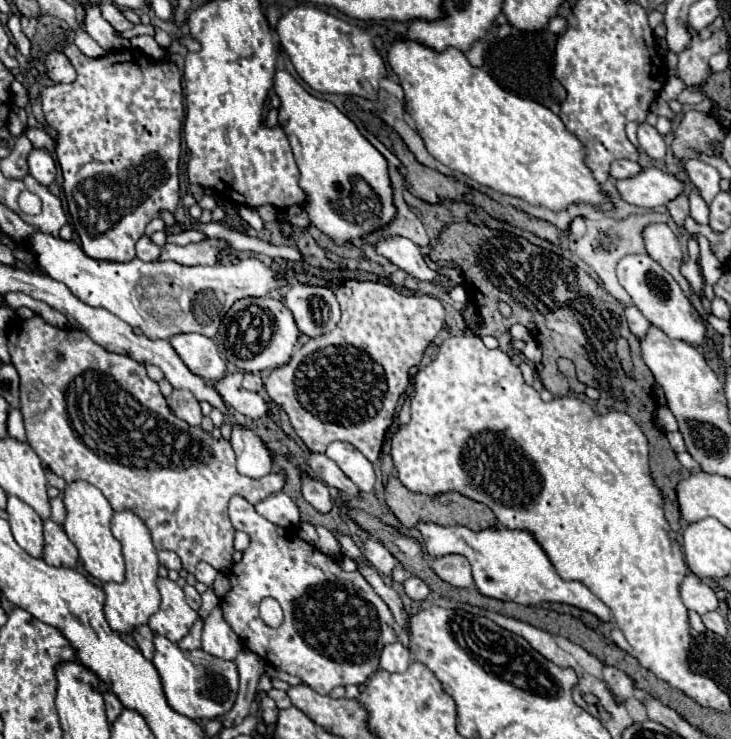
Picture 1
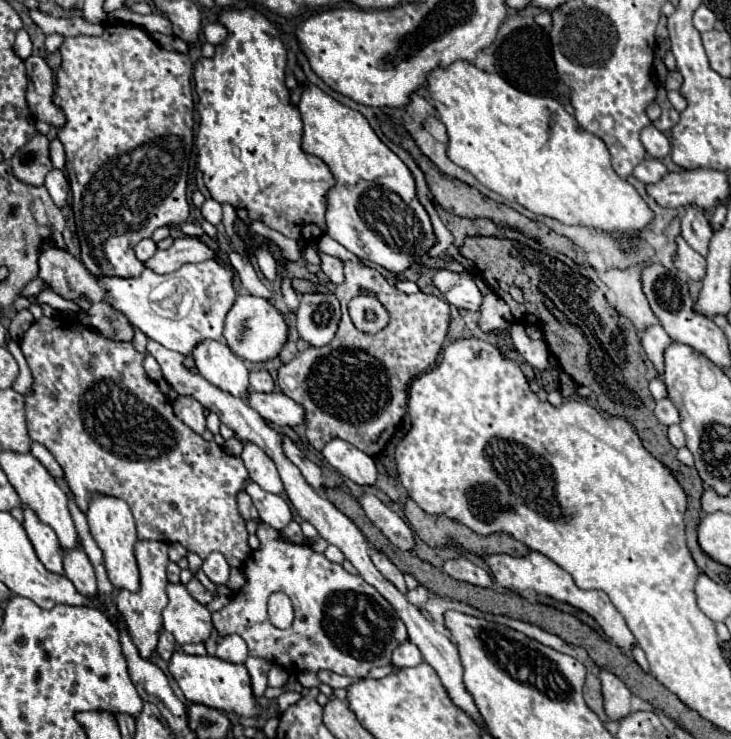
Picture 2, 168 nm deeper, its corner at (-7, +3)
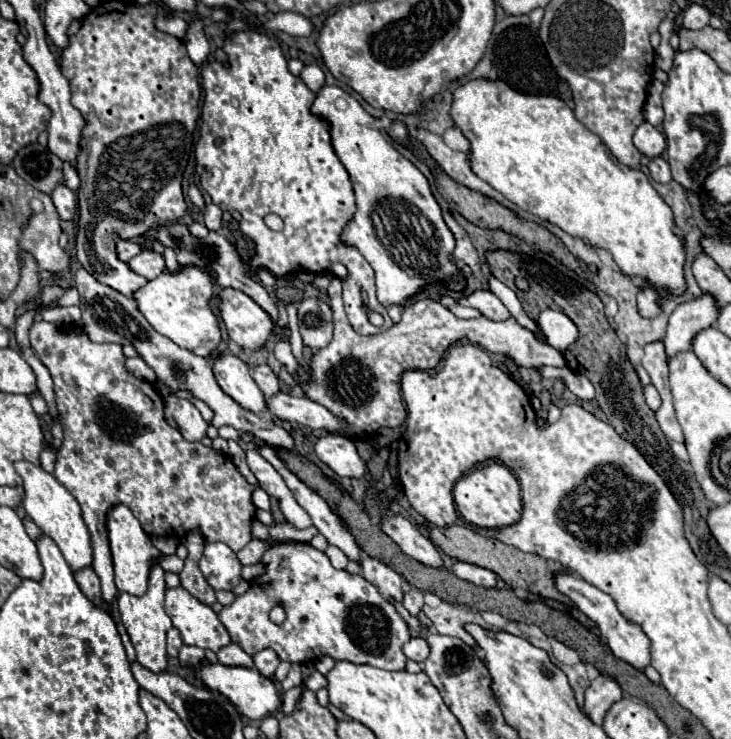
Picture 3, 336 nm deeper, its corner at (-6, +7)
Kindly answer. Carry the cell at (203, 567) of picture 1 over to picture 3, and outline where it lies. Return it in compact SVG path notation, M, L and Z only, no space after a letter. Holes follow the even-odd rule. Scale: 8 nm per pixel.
M206 543L200 571L212 589L232 591L232 587L242 579L240 569L242 565L236 553L226 543Z

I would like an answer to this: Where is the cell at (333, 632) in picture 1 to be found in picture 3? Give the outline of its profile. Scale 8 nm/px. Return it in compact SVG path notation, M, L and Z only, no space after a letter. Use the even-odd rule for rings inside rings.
M276 543L262 555L260 563L264 565L264 573L252 579L250 589L244 595L238 595L218 615L232 641L238 643L248 655L256 655L260 649L268 647L280 657L280 661L298 665L312 665L322 655L330 655L336 661L354 661L378 669L404 671L406 657L402 653L402 645L410 639L410 629L398 615L394 605L390 601L384 601L384 597L376 593L376 587L368 585L364 577L350 575L344 569L334 569L322 551L314 549L308 543ZM278 601L282 601L286 609L286 621L282 625L274 625L268 619L270 609Z

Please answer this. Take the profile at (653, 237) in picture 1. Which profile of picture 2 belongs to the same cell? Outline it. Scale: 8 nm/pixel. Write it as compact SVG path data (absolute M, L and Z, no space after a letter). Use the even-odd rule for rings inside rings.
M683 237L677 239L677 259L675 259L675 265L681 273L685 273L689 279L693 281L703 281L705 277L705 271L707 271L707 261L703 255L699 255L695 249L691 249L687 245L687 241Z

